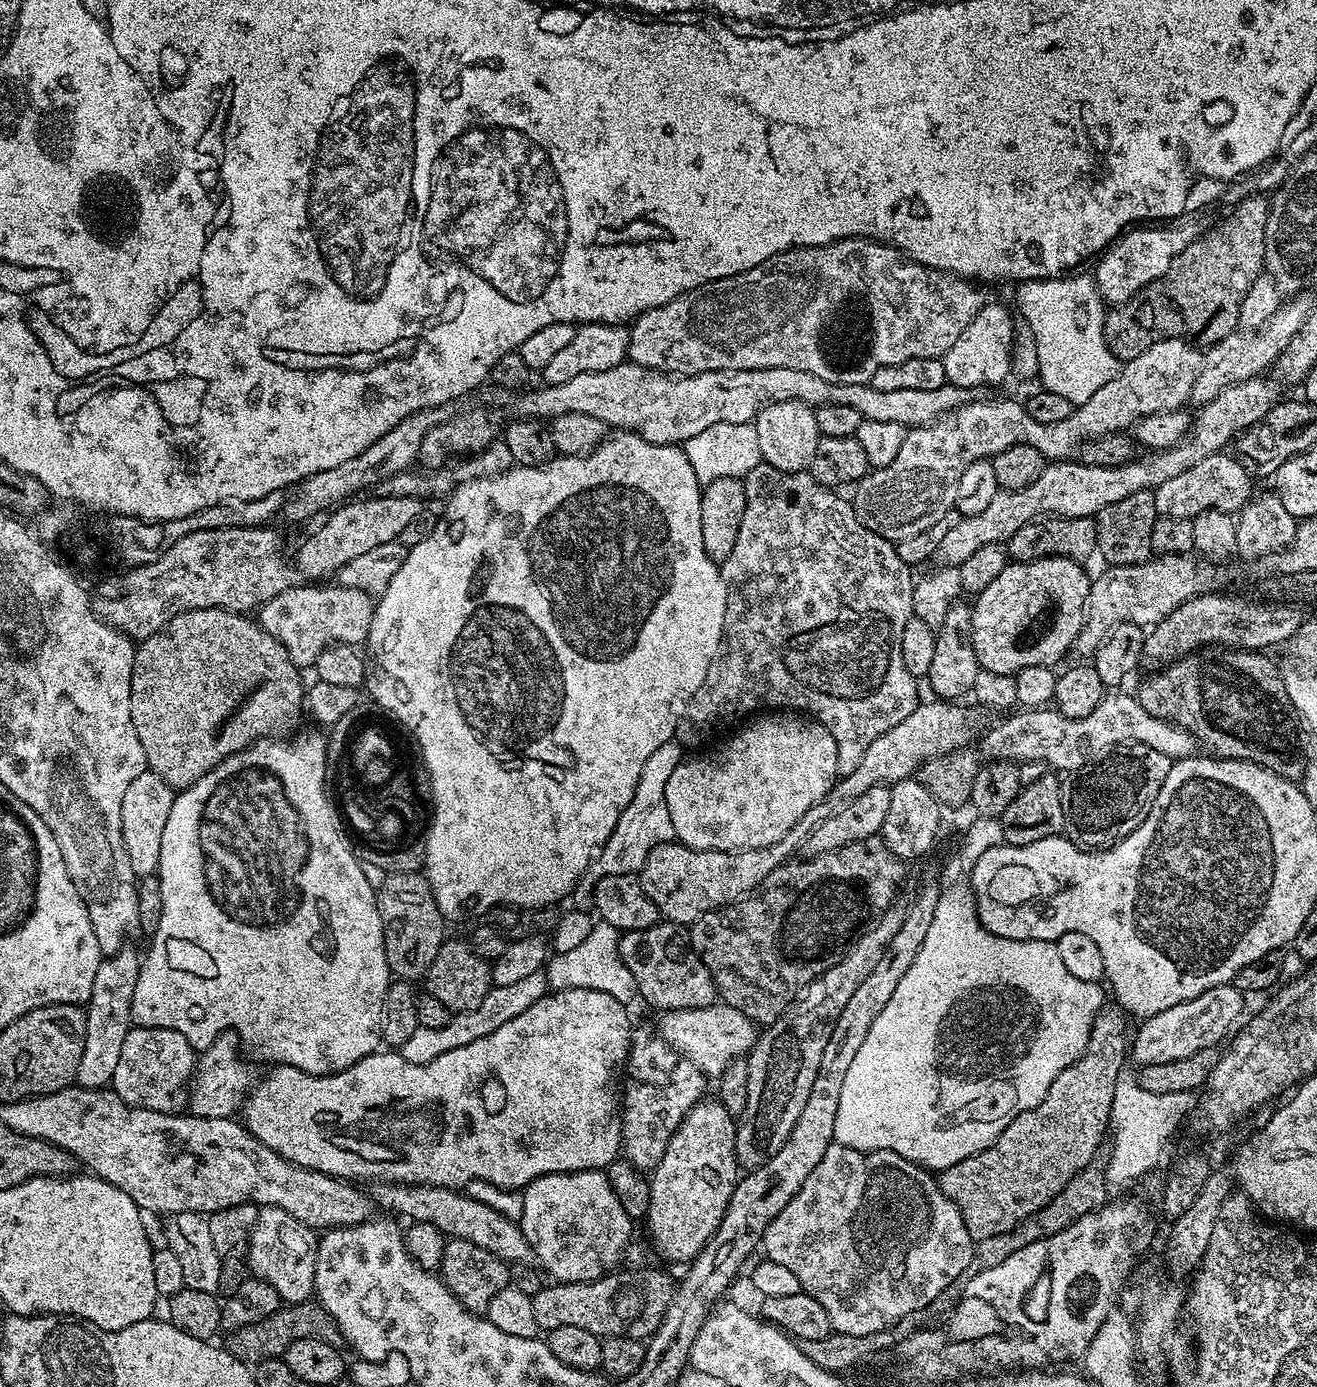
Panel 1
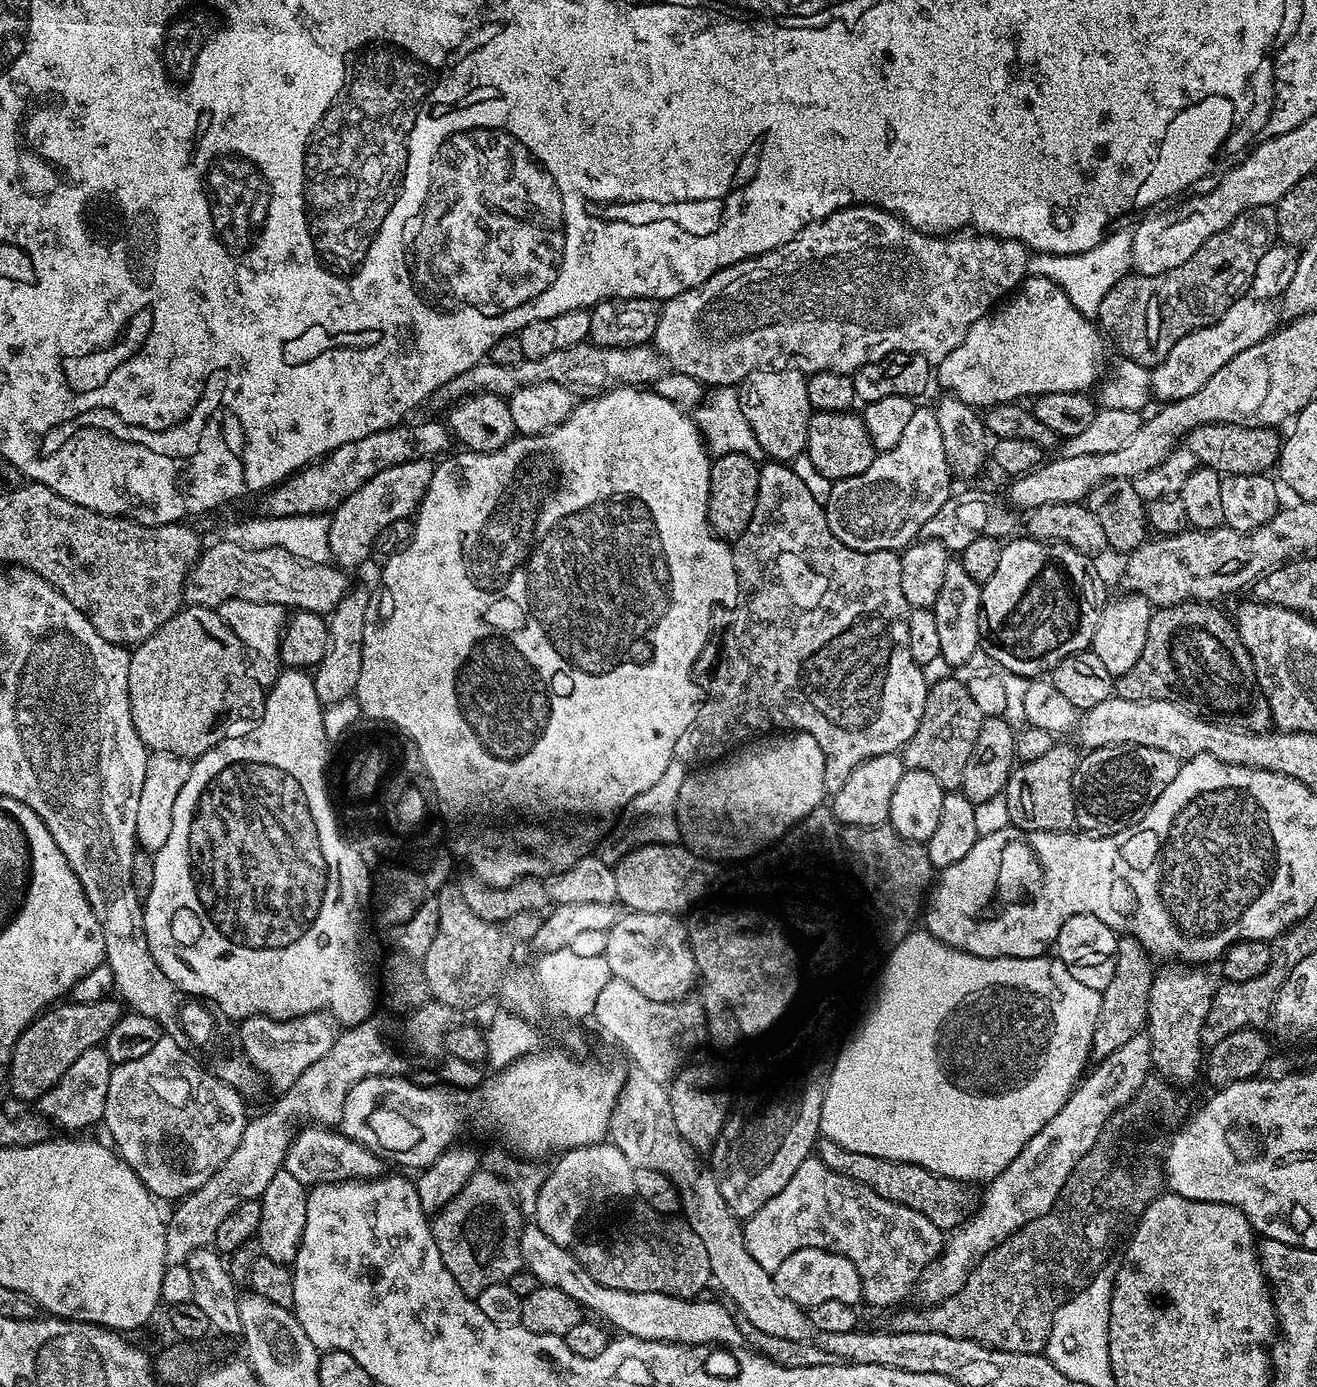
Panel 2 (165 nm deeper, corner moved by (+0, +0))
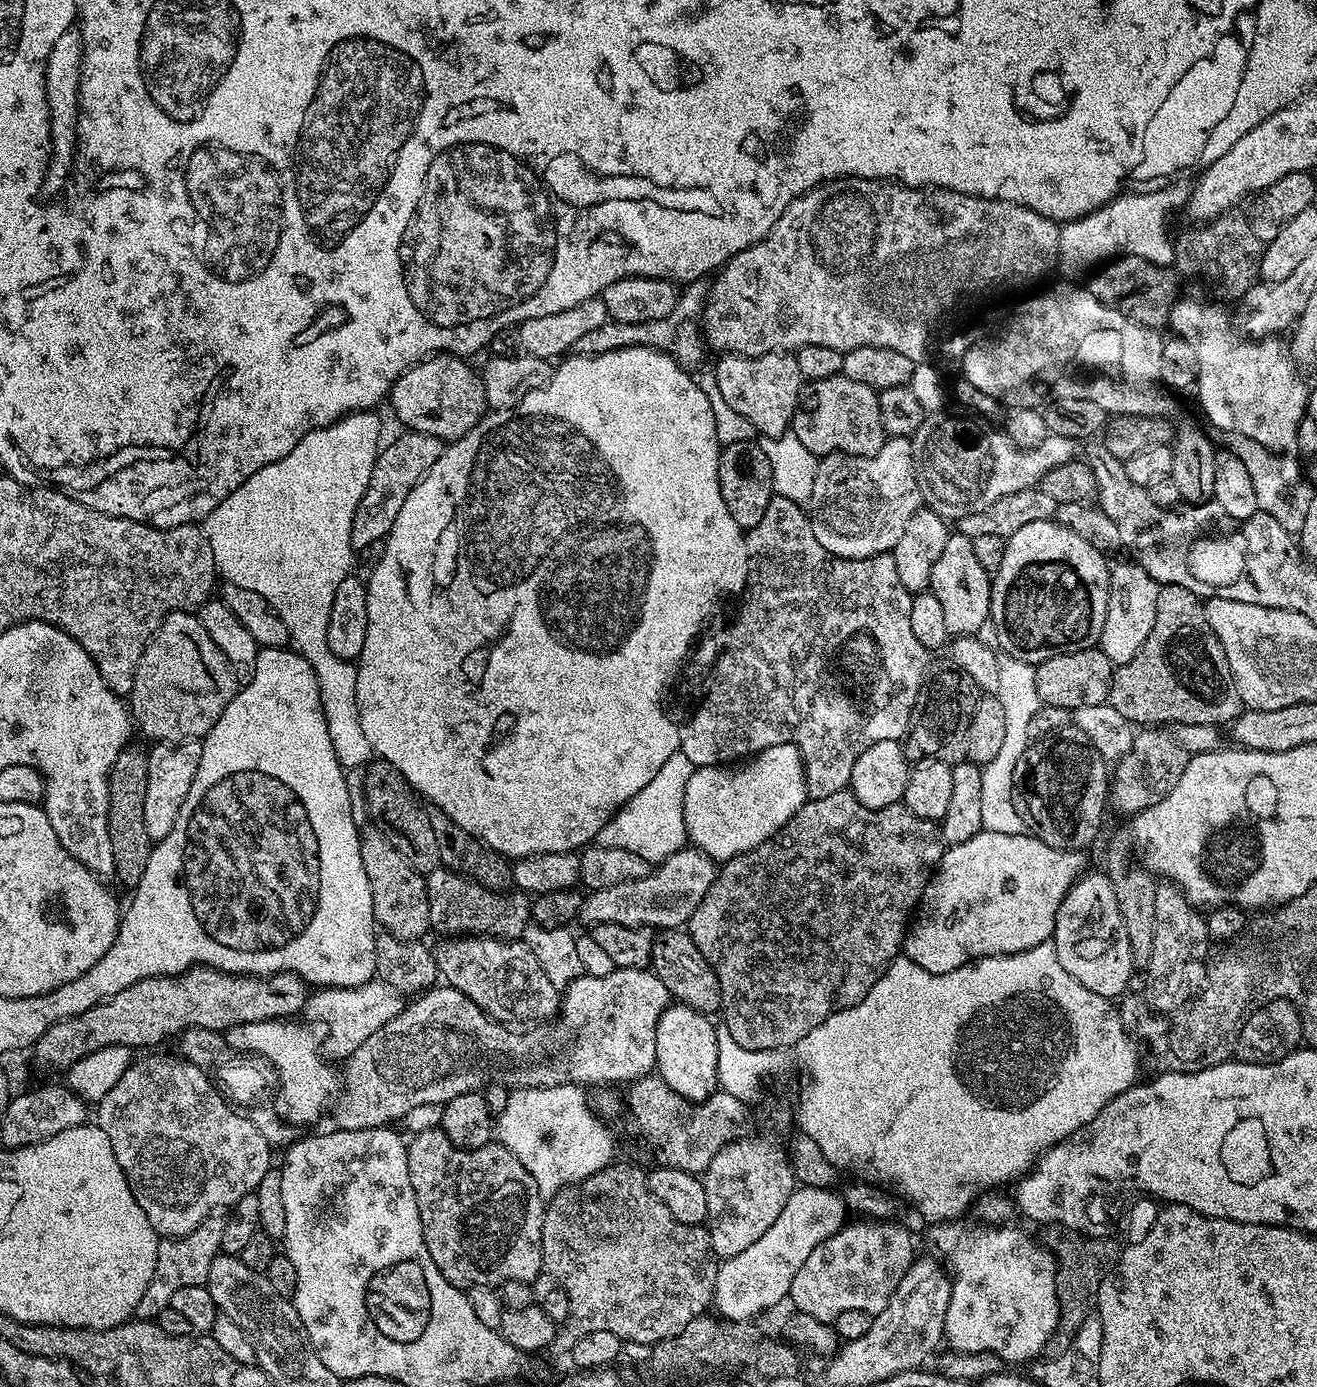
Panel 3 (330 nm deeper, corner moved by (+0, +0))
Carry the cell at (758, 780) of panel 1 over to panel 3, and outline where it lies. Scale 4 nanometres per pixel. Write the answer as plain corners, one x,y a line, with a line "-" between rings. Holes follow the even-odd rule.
795,744
770,746
766,750
757,752
755,756
745,759
743,762
733,763
731,766
711,764
705,768
697,767
690,774
690,782
686,782
686,794
684,795
684,821
686,822
686,830
688,831
691,847
700,849
701,852
704,852
709,858
717,862
733,860
738,854
754,850
754,846
766,842
774,833
778,830
782,830
782,826
786,826
786,822
790,822
790,818
793,814
804,805
807,796
808,788
804,784
804,760
800,756
798,749
796,749

